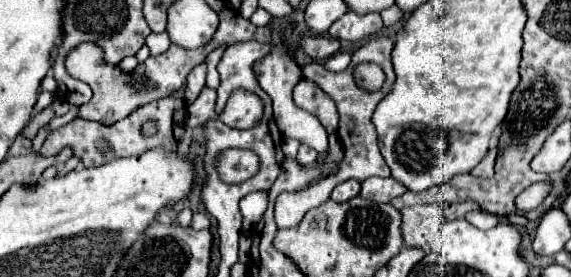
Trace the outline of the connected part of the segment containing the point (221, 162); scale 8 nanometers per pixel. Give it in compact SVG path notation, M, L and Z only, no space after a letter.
M227 149L215 160L215 170L223 182L239 184L259 172L259 158L250 150Z

